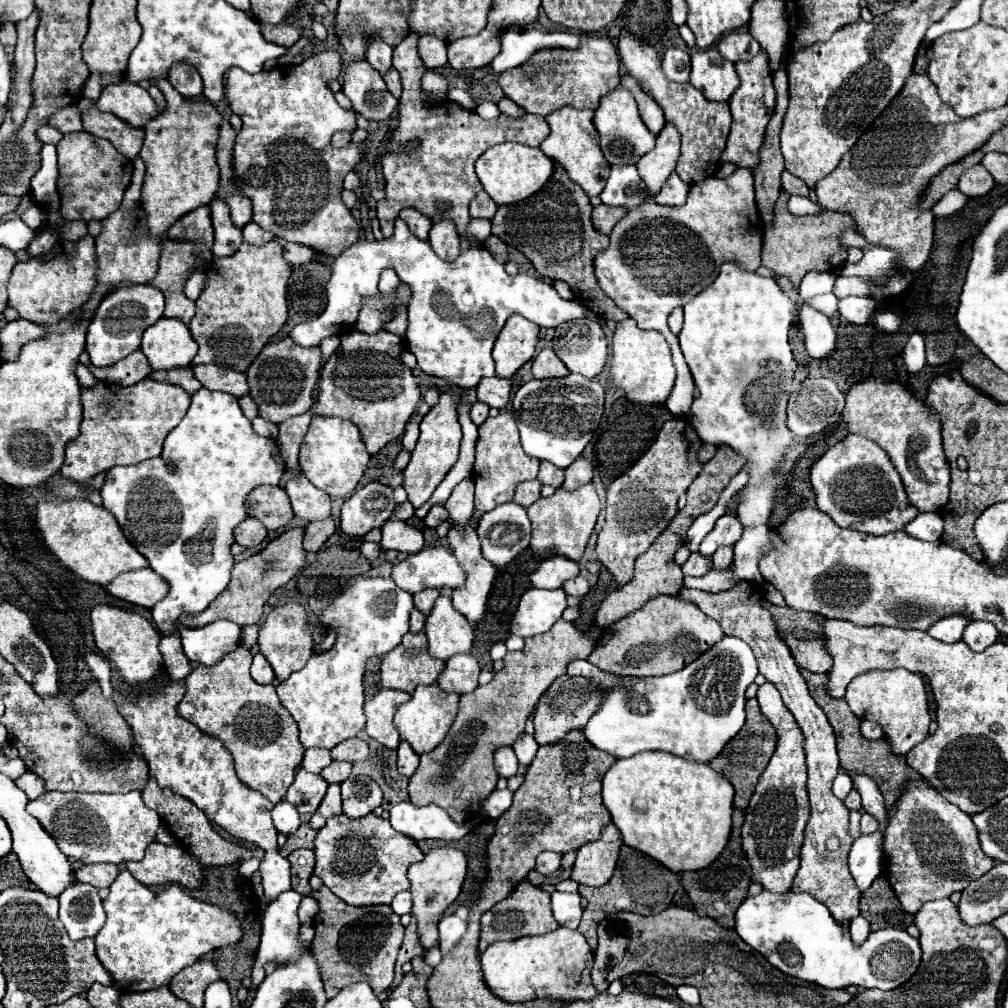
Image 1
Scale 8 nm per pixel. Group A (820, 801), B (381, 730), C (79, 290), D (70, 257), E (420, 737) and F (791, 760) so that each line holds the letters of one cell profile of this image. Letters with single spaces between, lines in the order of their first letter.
A
B
C D
E
F

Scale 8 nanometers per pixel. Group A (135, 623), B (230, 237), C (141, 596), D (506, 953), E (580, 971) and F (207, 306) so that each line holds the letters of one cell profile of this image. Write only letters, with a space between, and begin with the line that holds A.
A
B
C
D E
F

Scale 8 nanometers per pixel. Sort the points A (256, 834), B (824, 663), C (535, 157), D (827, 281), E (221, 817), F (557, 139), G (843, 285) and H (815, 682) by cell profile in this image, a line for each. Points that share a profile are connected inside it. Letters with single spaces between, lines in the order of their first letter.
A E
B
C
D
F
G
H

